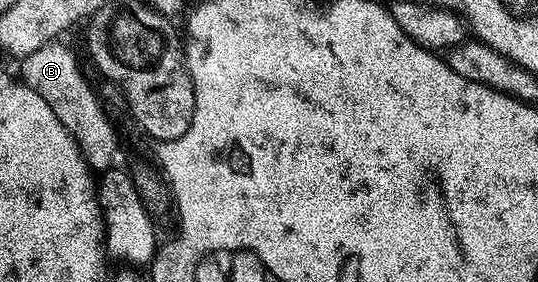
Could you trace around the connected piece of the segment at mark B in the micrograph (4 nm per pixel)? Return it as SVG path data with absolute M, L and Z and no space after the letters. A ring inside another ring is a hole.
M56 39L27 54L20 60L22 82L33 89L53 110L54 116L78 144L83 159L91 170L102 173L109 170L124 170L128 165L127 155L119 145L119 137L95 95L83 77L74 53Z

